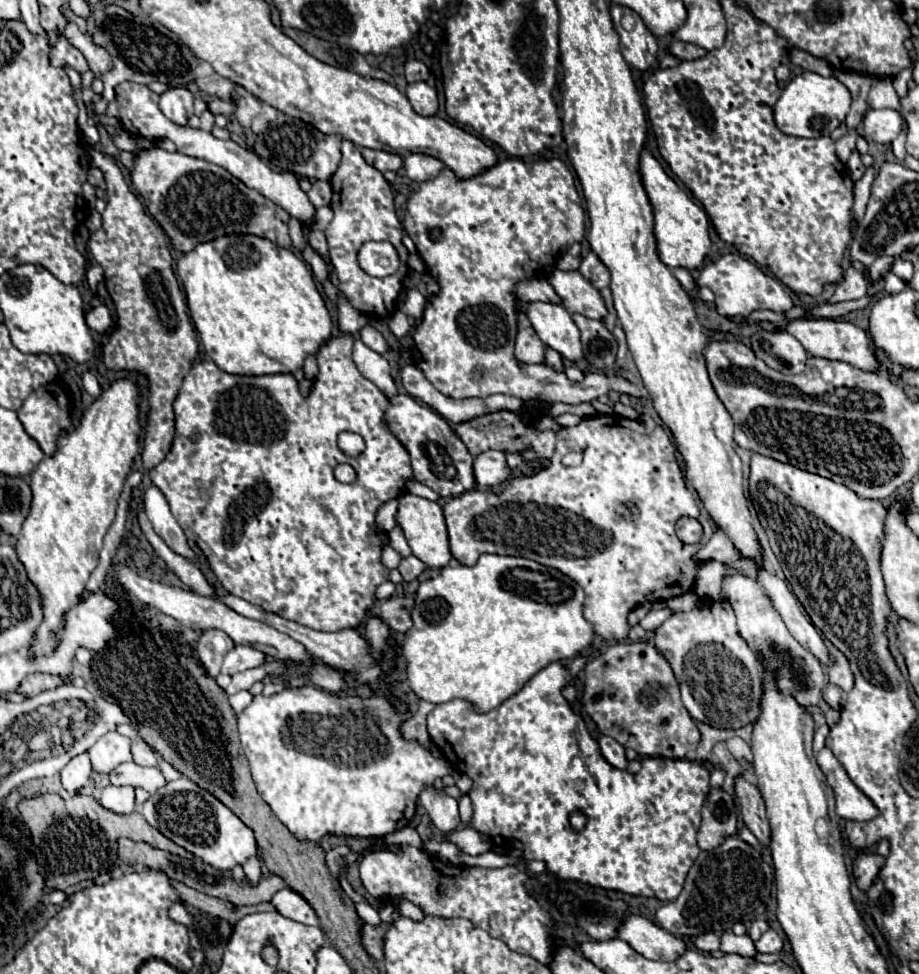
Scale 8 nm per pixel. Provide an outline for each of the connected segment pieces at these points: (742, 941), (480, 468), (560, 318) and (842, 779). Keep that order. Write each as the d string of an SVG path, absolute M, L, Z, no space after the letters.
M724 932L720 950L726 952L726 954L740 954L740 956L748 956L748 958L756 956L754 942L752 942L752 938L748 934L736 936L734 932Z
M488 450L474 458L474 478L480 488L490 488L504 482L510 474L504 452Z
M530 302L526 306L526 316L530 318L540 340L556 350L562 358L570 362L584 358L580 330L572 322L566 308L562 308L560 304L556 306L548 302Z
M822 748L816 760L828 780L828 786L834 790L836 814L840 818L868 822L870 818L878 816L878 808L874 806L874 802L848 778L844 766L838 762L830 748Z

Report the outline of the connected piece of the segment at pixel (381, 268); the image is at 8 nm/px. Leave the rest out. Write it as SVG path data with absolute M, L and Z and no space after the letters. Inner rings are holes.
M364 242L358 250L358 264L370 276L388 276L398 270L398 254L390 242Z

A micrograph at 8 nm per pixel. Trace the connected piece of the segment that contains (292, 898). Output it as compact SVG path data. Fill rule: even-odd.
M284 888L272 898L272 906L286 918L294 922L302 922L308 926L320 926L316 912L310 908L310 904L294 890Z

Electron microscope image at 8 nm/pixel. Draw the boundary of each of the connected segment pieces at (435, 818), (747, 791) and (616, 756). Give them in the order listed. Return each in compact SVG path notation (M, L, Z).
M430 786L422 790L418 796L418 804L422 804L432 820L432 824L442 830L442 832L452 832L460 824L458 802L455 798L450 798L442 794L442 789Z
M736 778L736 796L740 800L744 824L758 838L758 842L764 848L768 848L770 846L770 824L766 818L766 808L760 796L760 790L748 784L744 778Z
M602 736L600 740L598 740L598 744L600 744L600 750L602 750L602 756L614 766L614 768L626 768L626 764L628 764L628 760L626 760L626 756L624 756L624 748L614 740L614 738L610 738L610 736Z

